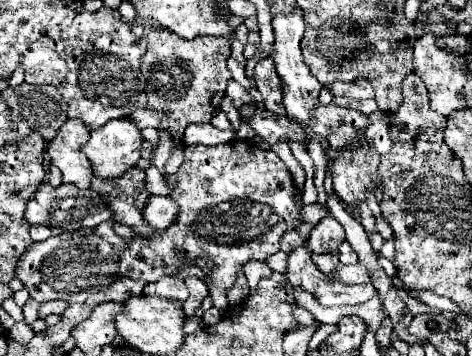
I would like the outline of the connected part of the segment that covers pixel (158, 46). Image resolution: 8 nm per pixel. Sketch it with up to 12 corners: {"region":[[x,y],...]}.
{"region":[[143,27],[140,69],[159,129],[211,123],[229,41]]}

